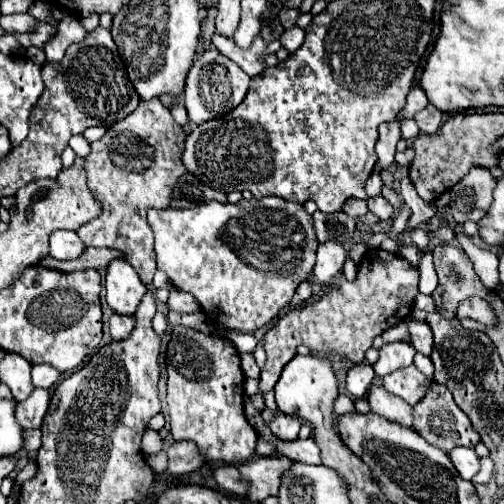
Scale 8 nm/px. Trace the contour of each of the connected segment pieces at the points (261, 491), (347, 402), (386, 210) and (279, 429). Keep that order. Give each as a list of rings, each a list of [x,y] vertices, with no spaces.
[[[254,455],[250,461],[238,465],[244,481],[248,483],[246,499],[252,503],[264,501],[268,495],[278,495],[278,485],[282,473],[292,465],[292,459],[284,455],[260,457]]]
[[[340,395],[340,397],[336,399],[334,411],[336,411],[338,415],[346,415],[346,413],[356,413],[356,407],[354,407],[354,401],[352,401],[348,395]]]
[[[380,195],[380,197],[370,197],[368,199],[368,209],[378,215],[380,219],[390,219],[392,217],[392,205]]]
[[[278,413],[272,421],[270,421],[270,429],[272,433],[282,439],[282,441],[294,441],[298,437],[298,431],[300,431],[300,419],[298,417],[292,417],[292,415],[284,415],[284,413]]]

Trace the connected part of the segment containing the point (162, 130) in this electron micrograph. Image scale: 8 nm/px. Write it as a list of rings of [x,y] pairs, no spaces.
[[[152,99],[142,101],[134,113],[112,125],[102,139],[90,143],[92,151],[86,157],[88,187],[102,201],[102,213],[84,223],[76,233],[88,247],[108,247],[124,253],[124,259],[136,269],[144,283],[152,283],[156,271],[154,237],[146,223],[146,211],[150,207],[168,207],[178,177],[186,173],[180,161],[182,143],[182,127],[172,119],[160,99]]]

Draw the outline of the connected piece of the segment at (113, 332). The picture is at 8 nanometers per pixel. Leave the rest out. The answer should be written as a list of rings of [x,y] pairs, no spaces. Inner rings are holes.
[[[112,313],[112,317],[110,317],[110,337],[112,337],[112,341],[126,339],[132,329],[134,329],[134,319],[132,317]]]

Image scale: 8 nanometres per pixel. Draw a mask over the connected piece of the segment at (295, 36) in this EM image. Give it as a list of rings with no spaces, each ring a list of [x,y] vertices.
[[[300,27],[286,29],[286,31],[282,33],[282,45],[284,45],[284,49],[288,49],[290,53],[294,53],[294,51],[304,43],[304,35],[306,35],[306,31],[300,29]]]

